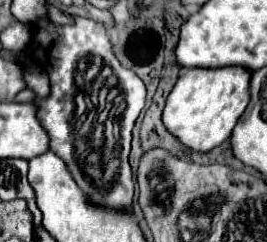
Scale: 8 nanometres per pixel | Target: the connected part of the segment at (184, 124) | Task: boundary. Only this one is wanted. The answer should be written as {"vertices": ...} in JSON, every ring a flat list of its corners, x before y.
{"vertices":[[188,68,170,92,162,122,190,150,208,152,230,138,250,102,250,72,246,68]]}

